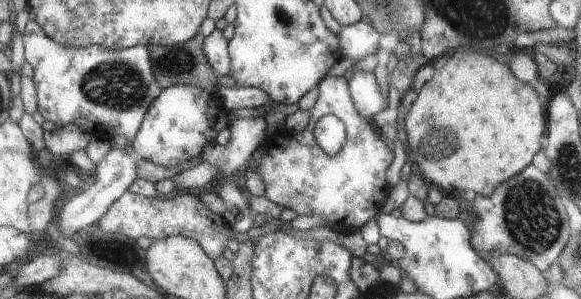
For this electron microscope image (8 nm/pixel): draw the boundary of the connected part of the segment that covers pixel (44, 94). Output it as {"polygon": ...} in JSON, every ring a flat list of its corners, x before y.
{"polygon":[[34,19,26,23,22,38,25,59,32,65,34,71,33,81,36,85,38,111,46,121,52,121,58,126,73,124,95,138,110,142,115,135,125,135,130,141,137,135,152,101,163,89,156,80,155,61,148,45,137,45,123,51,111,51,99,45,83,49,73,46,63,47,60,42,50,38]]}

